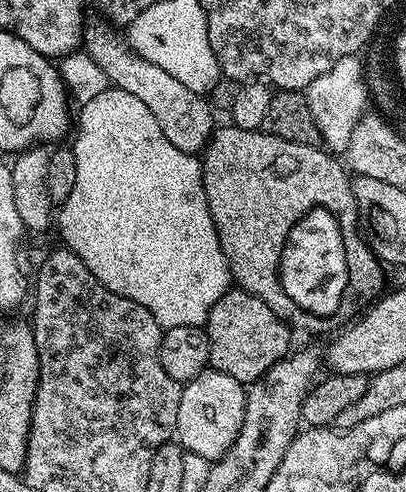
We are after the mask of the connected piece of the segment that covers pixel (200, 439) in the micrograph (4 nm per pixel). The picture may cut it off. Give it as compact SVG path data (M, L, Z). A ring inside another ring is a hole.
M209 367L196 379L182 385L180 411L176 411L176 441L183 450L196 455L204 455L211 463L219 461L236 443L240 427L244 423L247 386L241 385L232 375Z

